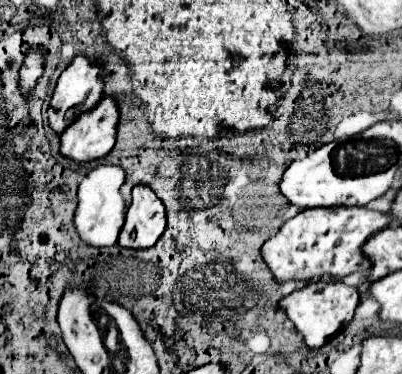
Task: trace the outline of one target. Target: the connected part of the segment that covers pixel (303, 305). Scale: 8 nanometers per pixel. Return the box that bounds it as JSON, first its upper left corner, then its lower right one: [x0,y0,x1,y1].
[279,282,359,350]

